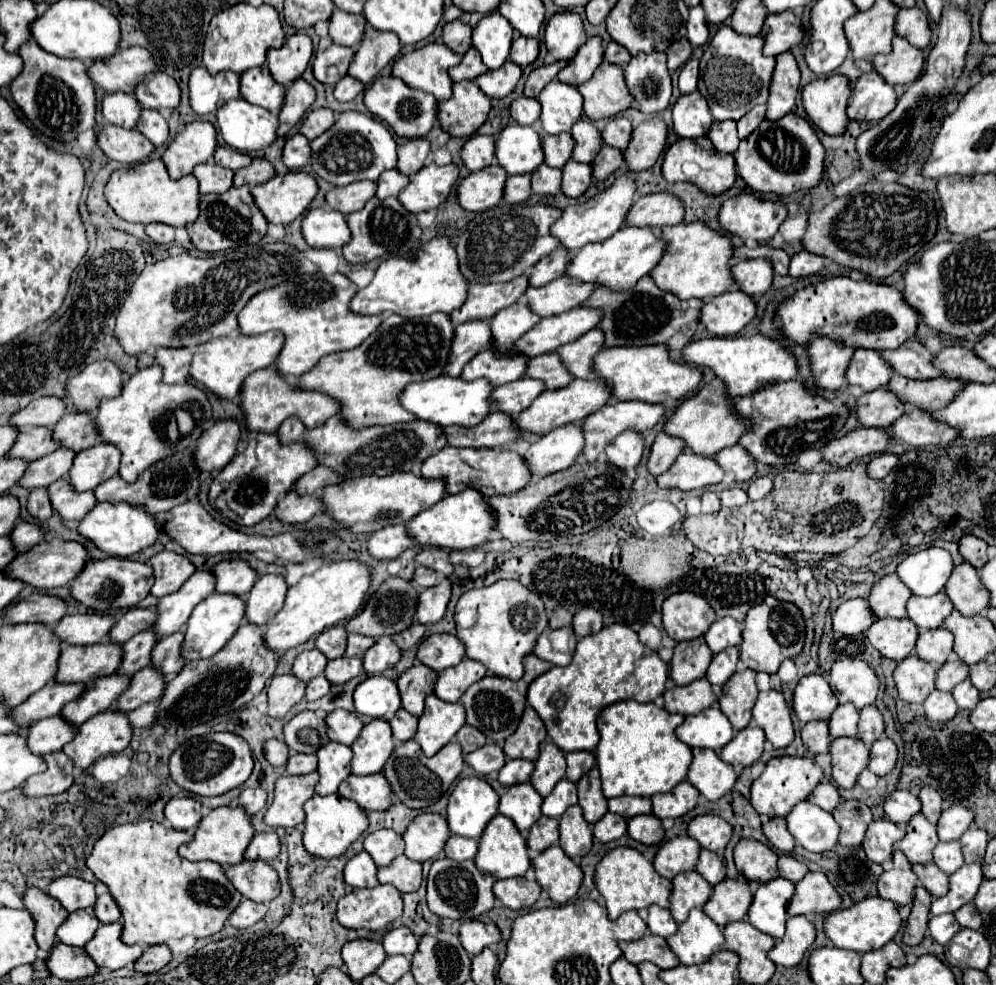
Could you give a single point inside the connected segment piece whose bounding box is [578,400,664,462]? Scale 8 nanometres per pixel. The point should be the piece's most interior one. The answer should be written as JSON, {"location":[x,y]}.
{"location":[600,428]}

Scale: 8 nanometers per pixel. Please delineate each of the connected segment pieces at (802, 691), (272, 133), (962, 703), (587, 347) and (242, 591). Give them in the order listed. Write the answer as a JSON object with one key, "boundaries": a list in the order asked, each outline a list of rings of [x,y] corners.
{"boundaries":[[[[820,674],[804,676],[794,690],[794,712],[802,724],[814,720],[828,720],[838,706],[828,680]]],[[[230,100],[216,112],[222,138],[240,152],[256,152],[272,146],[278,138],[278,116],[246,102]]],[[[970,680],[960,682],[952,694],[954,694],[958,706],[966,708],[966,710],[974,710],[974,706],[980,702],[980,692],[976,690],[976,686]]],[[[598,328],[590,330],[576,342],[568,342],[568,346],[560,346],[556,354],[568,366],[568,374],[572,378],[582,378],[582,380],[592,380],[592,358],[598,354],[598,350],[604,346],[604,336]]],[[[238,556],[214,564],[210,572],[216,578],[216,592],[220,594],[236,594],[240,598],[246,598],[256,582],[256,572]]]]}

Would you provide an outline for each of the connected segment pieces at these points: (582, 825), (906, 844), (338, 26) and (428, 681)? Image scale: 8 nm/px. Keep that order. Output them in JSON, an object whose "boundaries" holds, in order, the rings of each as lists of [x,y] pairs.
{"boundaries":[[[[572,806],[560,818],[560,846],[572,858],[580,860],[592,848],[592,826],[584,820],[582,808]]],[[[916,814],[908,822],[906,836],[896,842],[896,848],[902,850],[912,864],[928,864],[932,862],[932,850],[936,848],[936,844],[936,824],[928,822],[924,814]]],[[[334,10],[330,18],[330,36],[336,44],[356,48],[360,38],[364,38],[366,18],[362,14],[350,14],[342,10]]],[[[416,664],[410,670],[406,670],[398,678],[402,708],[406,708],[414,716],[422,716],[424,700],[434,692],[436,680],[438,680],[438,672],[424,664]]]]}

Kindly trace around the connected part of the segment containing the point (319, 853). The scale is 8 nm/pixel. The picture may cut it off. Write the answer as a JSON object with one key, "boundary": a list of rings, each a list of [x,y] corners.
{"boundary":[[[314,794],[306,804],[306,822],[304,822],[304,848],[314,854],[316,858],[338,858],[342,856],[352,842],[356,842],[366,830],[368,830],[368,816],[366,812],[356,804],[350,802],[348,798],[340,794],[330,794],[330,796],[318,796]]]}

